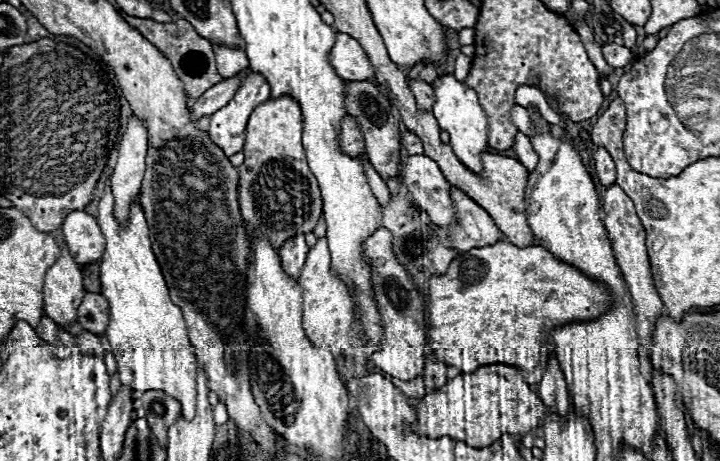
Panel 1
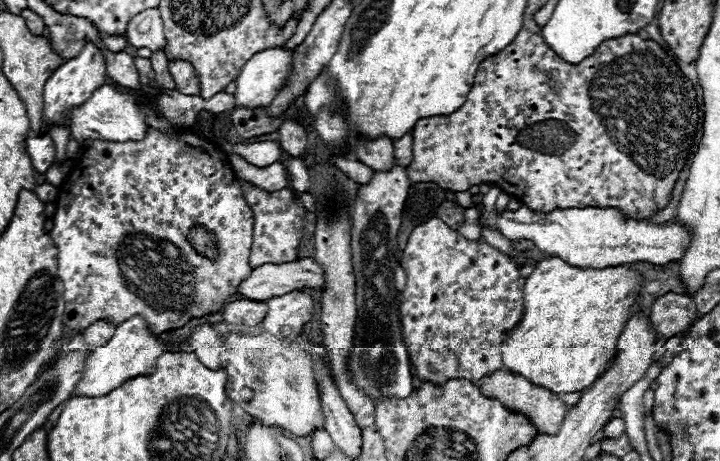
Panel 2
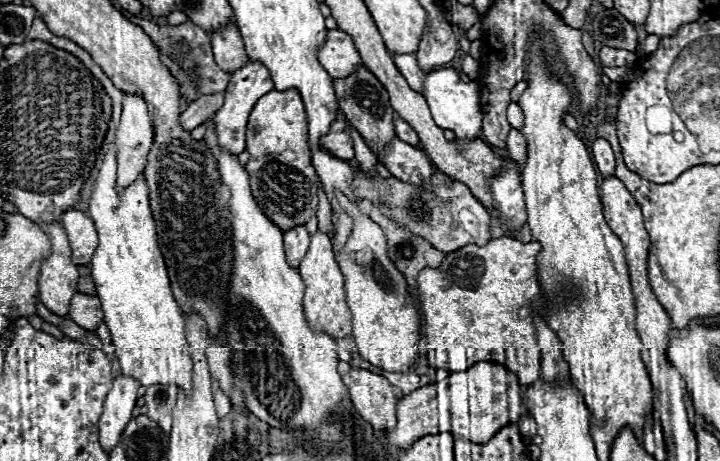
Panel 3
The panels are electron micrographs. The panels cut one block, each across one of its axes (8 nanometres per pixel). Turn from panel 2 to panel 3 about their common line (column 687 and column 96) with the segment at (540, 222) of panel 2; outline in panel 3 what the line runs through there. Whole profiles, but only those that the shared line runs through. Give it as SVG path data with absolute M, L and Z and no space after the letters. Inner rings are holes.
M68 210L62 216L62 226L66 228L70 248L72 248L72 262L82 266L90 264L92 254L98 246L98 232L94 228L94 222L88 214L80 210Z

